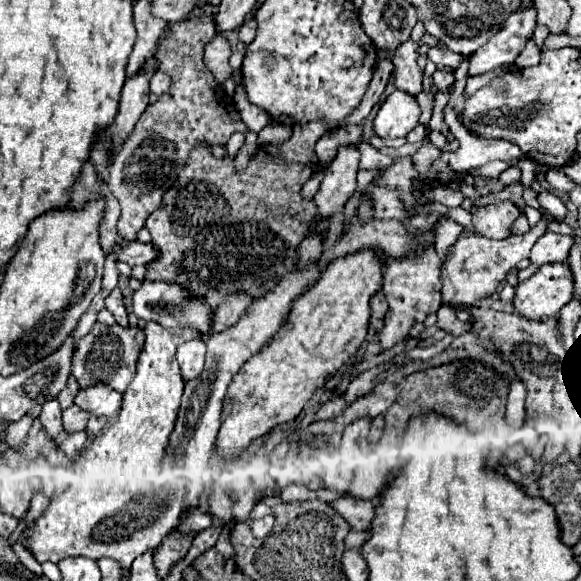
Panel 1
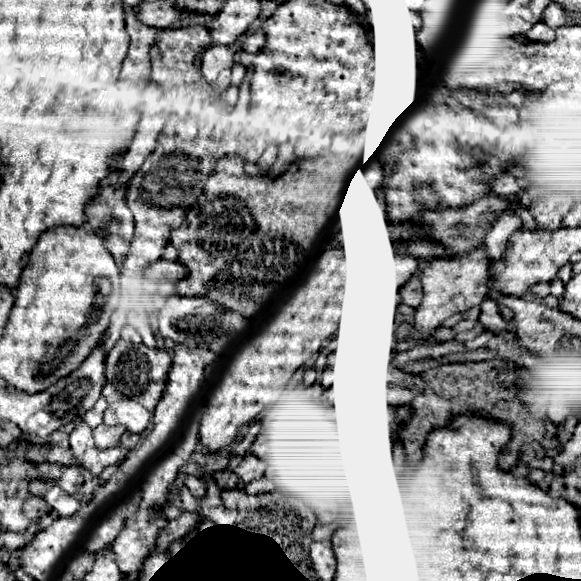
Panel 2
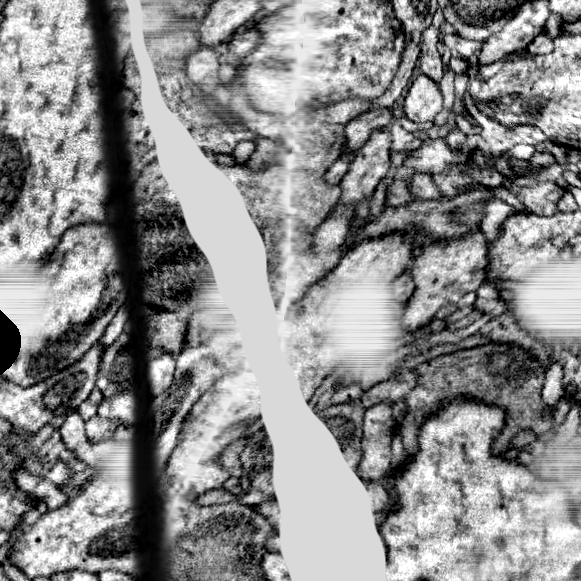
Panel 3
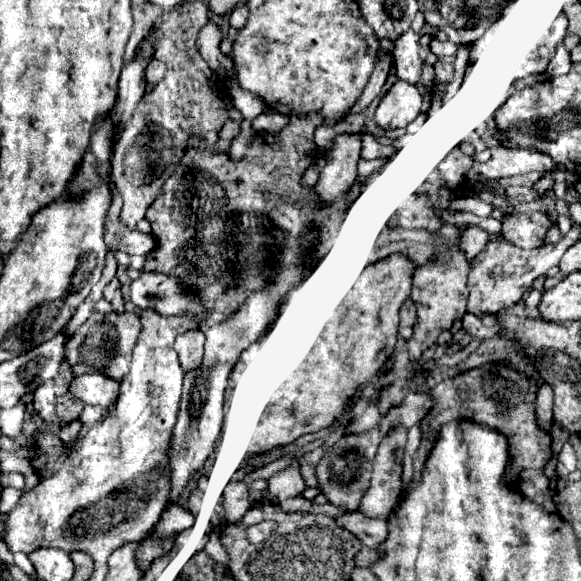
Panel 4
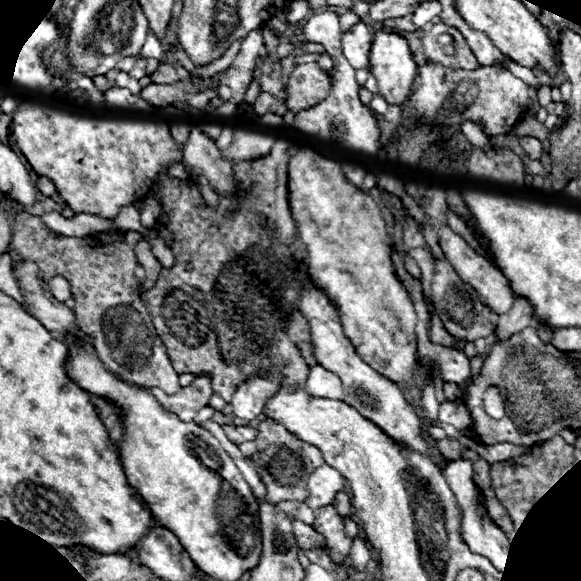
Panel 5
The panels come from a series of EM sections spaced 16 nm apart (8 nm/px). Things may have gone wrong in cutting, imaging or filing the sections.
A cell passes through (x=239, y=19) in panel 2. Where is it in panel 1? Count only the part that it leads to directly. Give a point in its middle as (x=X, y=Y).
(x=239, y=1)

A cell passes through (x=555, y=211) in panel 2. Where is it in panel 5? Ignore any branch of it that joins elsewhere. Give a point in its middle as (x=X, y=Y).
(x=308, y=85)

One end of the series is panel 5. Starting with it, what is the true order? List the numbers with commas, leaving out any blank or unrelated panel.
5, 4, 1, 3, 2

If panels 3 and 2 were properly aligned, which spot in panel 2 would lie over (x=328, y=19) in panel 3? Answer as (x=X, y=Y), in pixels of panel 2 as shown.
(x=319, y=55)

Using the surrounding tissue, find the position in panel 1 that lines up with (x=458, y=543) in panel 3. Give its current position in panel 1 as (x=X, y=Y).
(x=443, y=563)

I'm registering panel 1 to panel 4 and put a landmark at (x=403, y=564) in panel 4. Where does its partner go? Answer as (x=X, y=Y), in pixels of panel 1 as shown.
(x=387, y=545)

